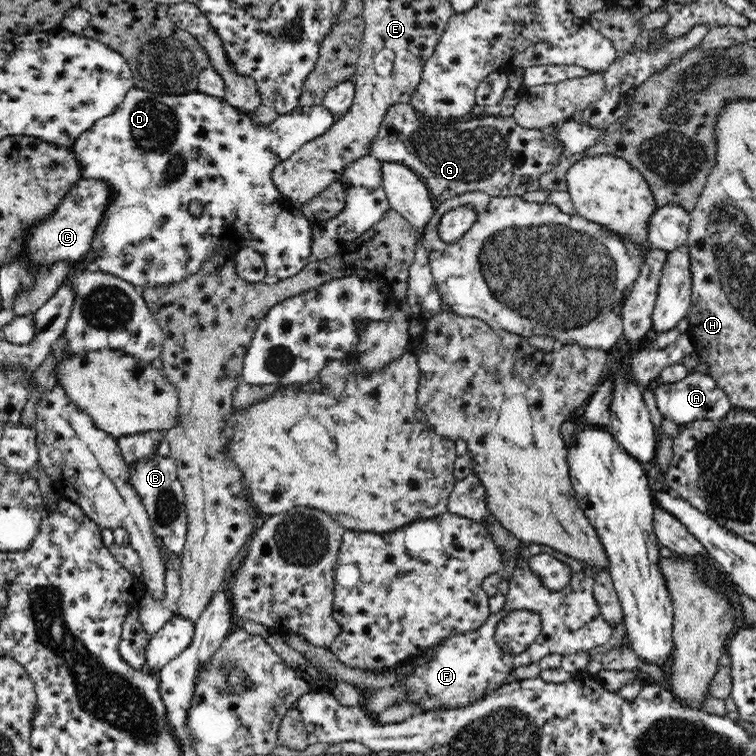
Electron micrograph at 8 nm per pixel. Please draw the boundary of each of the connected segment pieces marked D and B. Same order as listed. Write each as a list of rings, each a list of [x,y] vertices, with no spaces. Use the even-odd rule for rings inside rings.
[[[131,88],[110,116],[96,121],[92,128],[85,130],[74,142],[72,149],[80,167],[82,167],[84,178],[95,178],[110,183],[112,186],[112,201],[100,222],[99,229],[96,230],[95,238],[92,240],[90,250],[85,254],[86,259],[90,259],[98,270],[120,277],[126,282],[132,283],[136,287],[144,288],[144,282],[168,282],[168,278],[184,278],[188,274],[194,274],[200,269],[201,264],[207,261],[215,253],[216,249],[240,249],[248,247],[261,254],[268,270],[268,277],[272,280],[286,279],[298,274],[307,264],[311,253],[311,228],[313,224],[304,217],[300,207],[294,206],[294,202],[277,192],[271,179],[274,167],[282,161],[291,158],[297,150],[300,150],[306,142],[322,136],[334,124],[334,114],[328,112],[323,105],[303,107],[292,110],[290,114],[280,114],[271,124],[254,124],[250,113],[243,112],[239,107],[228,104],[224,98],[208,96],[197,90],[193,93],[180,96],[168,96],[166,94],[150,94],[146,90]],[[190,202],[200,202],[203,208],[202,214],[196,218],[189,211]],[[220,240],[228,241],[227,245],[220,245]]]
[[[154,455],[152,458],[140,458],[128,466],[129,486],[136,490],[146,513],[149,516],[153,533],[169,548],[174,559],[184,550],[187,539],[188,519],[185,508],[185,495],[182,483],[179,481],[177,466],[171,457]]]

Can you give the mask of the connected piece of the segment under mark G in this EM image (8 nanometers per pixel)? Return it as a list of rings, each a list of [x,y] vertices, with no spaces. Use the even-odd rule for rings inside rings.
[[[392,103],[388,106],[387,113],[384,114],[381,125],[367,149],[369,155],[380,162],[396,161],[408,165],[425,182],[436,203],[474,192],[508,197],[522,196],[532,190],[542,190],[540,176],[548,173],[564,158],[562,141],[556,139],[551,130],[526,129],[514,120],[513,115],[501,116],[496,111],[487,112],[479,119],[462,122],[436,117],[434,132],[430,132],[430,128],[432,128],[432,124],[424,122],[422,116],[410,103]]]

